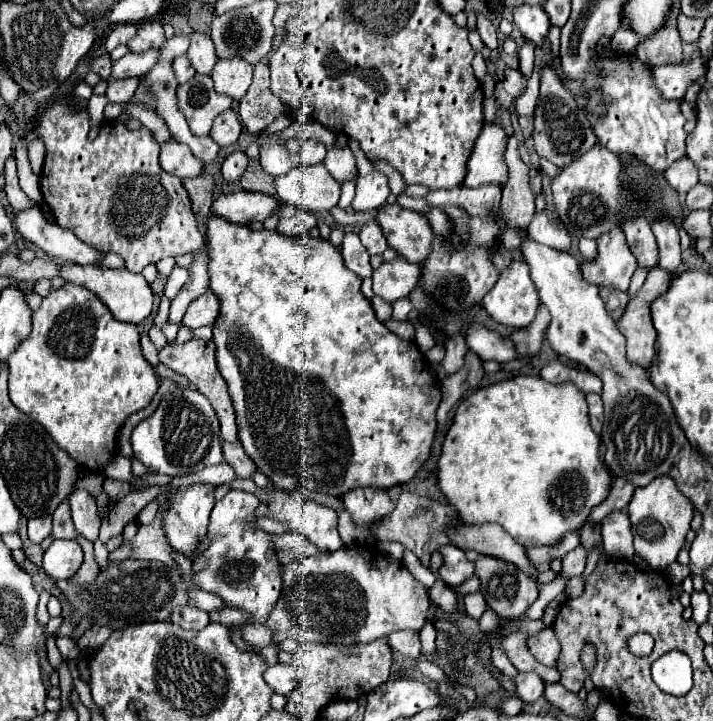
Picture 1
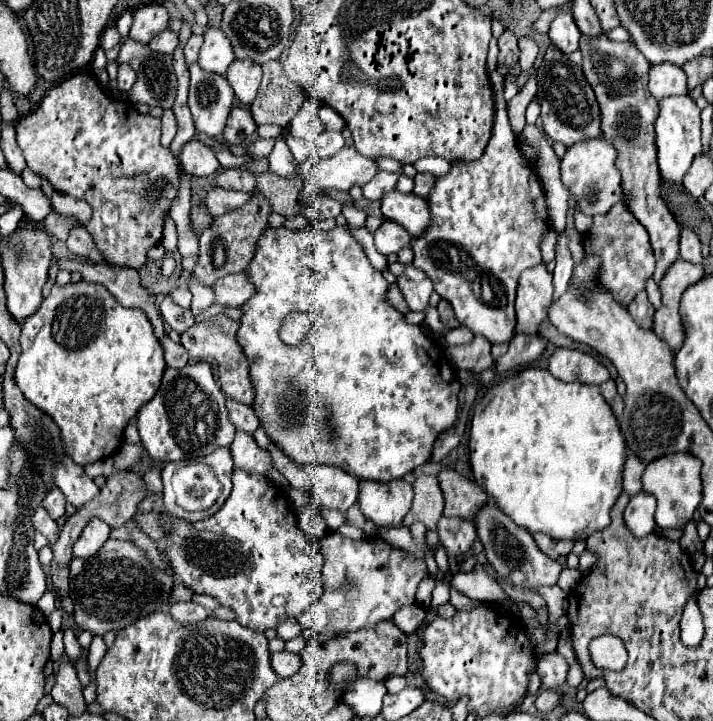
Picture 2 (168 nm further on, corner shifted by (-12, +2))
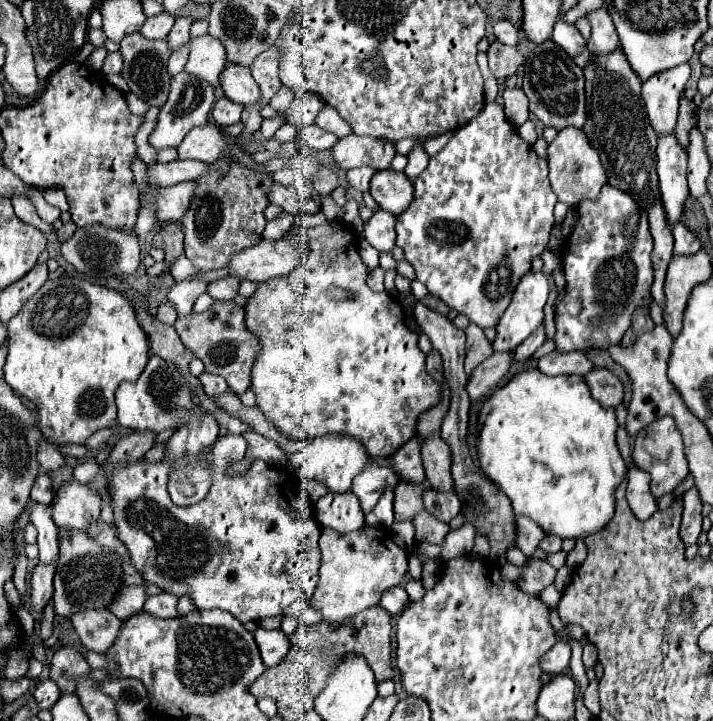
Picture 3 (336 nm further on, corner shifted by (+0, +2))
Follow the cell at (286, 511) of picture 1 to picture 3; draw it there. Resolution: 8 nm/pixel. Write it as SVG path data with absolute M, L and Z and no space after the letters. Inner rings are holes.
M328 435L316 441L302 443L302 451L292 457L296 471L304 479L316 479L326 485L330 493L336 493L336 485L352 485L352 477L358 473L358 463L368 463L370 457L364 453L364 447L352 437L343 435Z

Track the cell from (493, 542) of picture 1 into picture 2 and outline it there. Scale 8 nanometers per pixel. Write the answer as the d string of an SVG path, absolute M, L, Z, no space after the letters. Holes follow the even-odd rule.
M450 467L438 473L438 481L446 501L444 507L446 517L474 519L476 509L488 501L488 495L484 493L484 489L480 489L480 485L476 485L472 479L460 475Z

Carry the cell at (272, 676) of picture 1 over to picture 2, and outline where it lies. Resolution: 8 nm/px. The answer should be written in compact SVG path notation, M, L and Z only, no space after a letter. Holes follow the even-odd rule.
M278 651L272 653L272 669L278 673L278 677L290 677L300 669L302 661L298 653L290 653L290 651Z

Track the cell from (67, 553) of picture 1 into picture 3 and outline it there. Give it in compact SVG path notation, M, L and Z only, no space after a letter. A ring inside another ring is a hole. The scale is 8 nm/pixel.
M78 481L64 483L58 491L58 501L52 505L54 523L58 529L88 531L88 527L100 517L102 499L88 493L86 485Z

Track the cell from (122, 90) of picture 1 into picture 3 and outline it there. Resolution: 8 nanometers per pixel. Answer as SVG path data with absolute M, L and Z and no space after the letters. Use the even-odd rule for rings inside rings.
M120 51L106 55L104 65L102 65L102 71L104 71L106 75L108 75L108 73L120 73L120 71L122 71L122 57L120 57Z

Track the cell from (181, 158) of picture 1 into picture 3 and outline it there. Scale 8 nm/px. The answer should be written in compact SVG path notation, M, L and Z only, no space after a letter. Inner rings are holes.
M204 125L192 129L184 141L178 145L178 159L196 159L204 163L214 163L226 141L216 125Z

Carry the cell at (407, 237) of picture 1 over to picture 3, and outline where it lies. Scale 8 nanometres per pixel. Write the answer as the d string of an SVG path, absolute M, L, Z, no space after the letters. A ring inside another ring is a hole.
M384 169L376 173L370 181L370 195L378 203L382 211L398 217L412 203L412 183L404 177L404 173L394 173L392 169Z

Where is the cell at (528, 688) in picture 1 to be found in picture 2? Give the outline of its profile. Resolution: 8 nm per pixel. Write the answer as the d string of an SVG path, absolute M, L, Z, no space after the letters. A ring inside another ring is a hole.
M548 653L542 655L538 661L538 675L542 679L544 689L556 689L566 681L568 673L568 663L562 655L558 653Z

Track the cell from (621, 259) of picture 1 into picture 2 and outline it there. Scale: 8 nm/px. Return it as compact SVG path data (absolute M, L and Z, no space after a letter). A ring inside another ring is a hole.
M620 201L620 205L614 205L608 213L594 217L590 231L584 235L584 249L600 257L596 283L602 289L610 291L614 299L624 307L628 307L636 293L646 287L646 281L654 273L656 261L648 241L648 231L644 229L644 225L640 225L640 221L636 221L636 217L632 217L632 211L624 201Z

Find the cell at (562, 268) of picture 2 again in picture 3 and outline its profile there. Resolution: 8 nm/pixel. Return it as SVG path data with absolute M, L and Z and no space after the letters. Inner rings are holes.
M540 325L540 327L512 353L514 361L524 361L524 359L532 357L532 355L536 353L536 349L538 349L544 341L546 341L546 331L544 331L544 325Z

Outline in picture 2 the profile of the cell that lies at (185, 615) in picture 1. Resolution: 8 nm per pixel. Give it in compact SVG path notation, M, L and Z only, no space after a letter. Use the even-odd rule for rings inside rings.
M192 601L172 603L168 613L172 615L172 619L176 619L180 623L198 623L198 621L204 621L206 617L210 617L210 613L202 605L192 603Z

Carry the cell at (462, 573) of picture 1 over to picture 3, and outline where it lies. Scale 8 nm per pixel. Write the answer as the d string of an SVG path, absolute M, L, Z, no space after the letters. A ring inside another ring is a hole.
M428 491L424 495L424 509L442 523L450 523L460 513L460 501L456 493L436 493Z

